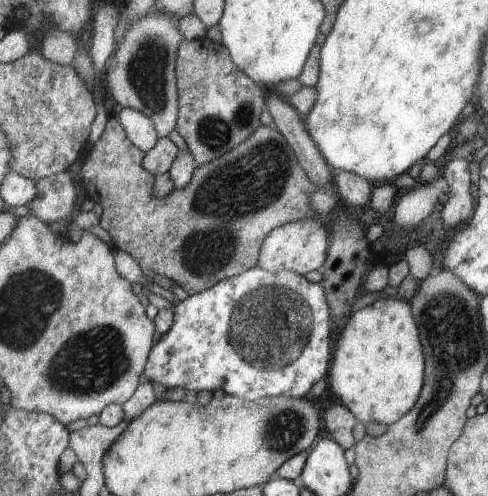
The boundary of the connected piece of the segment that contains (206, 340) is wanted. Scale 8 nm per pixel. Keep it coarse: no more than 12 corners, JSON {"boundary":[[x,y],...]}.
{"boundary":[[258,265],[175,304],[142,382],[301,398],[328,295]]}

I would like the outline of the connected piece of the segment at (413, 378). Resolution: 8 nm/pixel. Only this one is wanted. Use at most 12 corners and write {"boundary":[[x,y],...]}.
{"boundary":[[382,298],[335,342],[331,392],[400,421],[424,384],[413,308]]}

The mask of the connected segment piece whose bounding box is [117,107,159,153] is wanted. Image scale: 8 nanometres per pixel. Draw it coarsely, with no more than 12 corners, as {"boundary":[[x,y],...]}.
{"boundary":[[118,108],[117,115],[134,146],[145,153],[159,136],[151,118]]}

